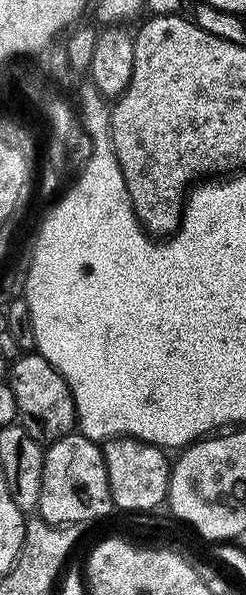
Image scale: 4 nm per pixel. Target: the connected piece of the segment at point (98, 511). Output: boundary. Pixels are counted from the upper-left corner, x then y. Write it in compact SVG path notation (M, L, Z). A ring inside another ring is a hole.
M79 432L47 443L42 464L42 492L38 496L39 517L55 526L78 524L83 527L87 522L106 517L113 510L103 449Z

